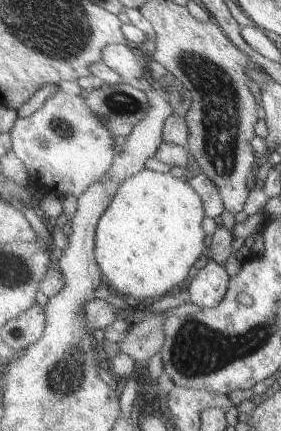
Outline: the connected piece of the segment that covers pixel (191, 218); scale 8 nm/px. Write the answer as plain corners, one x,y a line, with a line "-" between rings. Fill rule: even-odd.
144,169
134,177
126,179
120,191
116,193
116,199
110,203
110,209
100,219
98,227
96,257
110,289
144,301
144,299
158,299
162,295
166,297
174,287
184,283
188,277
194,277
190,269
200,267
204,263
202,253
208,239
208,235
202,229
204,217
208,217
204,209
204,199
200,197
198,191
192,189
186,177
176,179
170,173

